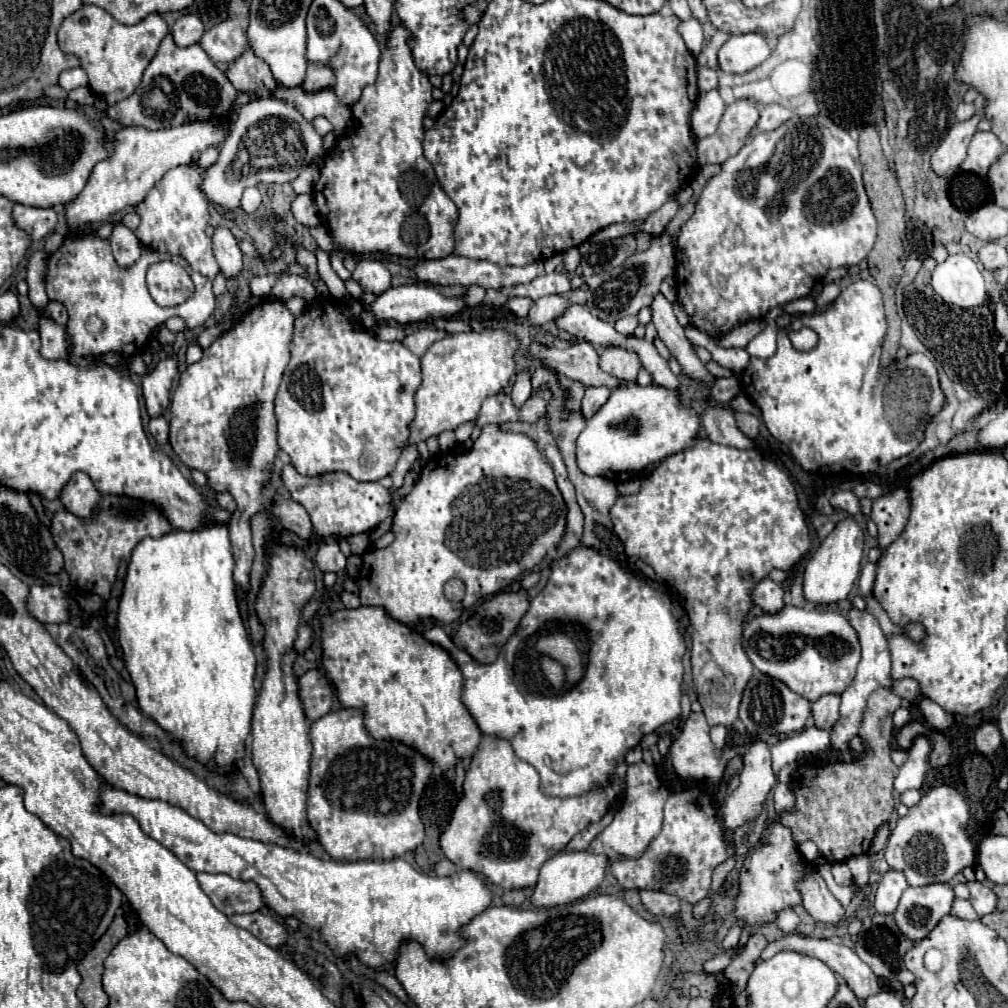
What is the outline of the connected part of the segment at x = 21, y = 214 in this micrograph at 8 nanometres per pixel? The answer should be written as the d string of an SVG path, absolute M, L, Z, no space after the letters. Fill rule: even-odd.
M14 205L12 219L14 219L16 227L20 227L24 233L28 233L28 237L32 241L40 241L54 231L58 215L52 207L38 209L38 207L28 207L28 205Z

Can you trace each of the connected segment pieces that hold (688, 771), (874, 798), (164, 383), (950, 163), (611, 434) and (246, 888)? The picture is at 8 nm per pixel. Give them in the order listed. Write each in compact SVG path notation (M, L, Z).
M692 713L680 733L680 737L672 743L670 747L670 759L676 775L680 779L692 779L692 781L708 781L708 783L718 783L724 775L726 763L740 753L740 747L734 745L724 745L722 753L716 755L716 745L710 739L710 725L704 717L704 713Z
M876 689L868 699L868 709L860 725L860 737L868 743L868 751L852 763L828 763L824 767L798 767L792 777L792 789L796 793L796 809L780 817L782 825L788 825L796 837L796 843L814 841L822 857L830 863L846 861L852 855L862 855L870 849L876 829L890 821L894 811L892 783L898 767L890 759L892 737L892 713L900 707L902 699L892 689Z
M166 357L162 359L154 371L144 375L142 381L142 395L146 403L146 411L150 417L162 415L168 405L170 405L170 389L172 389L172 379L178 375L176 369L176 359Z
M982 109L970 119L970 121L962 121L956 123L948 135L944 137L944 141L940 143L940 147L932 153L930 159L930 167L938 177L952 177L958 167L962 165L962 161L966 159L966 149L968 143L972 139L972 135L976 133L976 125L982 119Z
M626 383L624 387L614 389L600 411L586 421L586 427L576 441L576 461L582 473L606 477L614 483L640 479L640 473L646 471L648 465L692 447L698 439L698 431L698 415L692 409L682 407L676 391L658 385L640 387L638 383Z
M196 873L196 879L204 893L208 893L212 905L216 905L222 913L254 913L264 907L258 885L250 881L238 881L228 875L214 873Z

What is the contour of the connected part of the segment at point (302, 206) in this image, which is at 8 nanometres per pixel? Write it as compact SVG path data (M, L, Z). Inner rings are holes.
M296 195L296 199L292 201L292 215L298 223L302 223L306 227L312 227L312 225L320 223L318 209L316 209L316 203L314 203L312 195Z

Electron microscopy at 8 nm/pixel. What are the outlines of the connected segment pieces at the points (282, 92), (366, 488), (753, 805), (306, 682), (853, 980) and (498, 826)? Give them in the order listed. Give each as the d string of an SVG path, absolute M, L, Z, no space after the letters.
M278 85L278 91L274 93L278 99L286 99L290 105L298 107L306 121L312 121L318 115L324 115L332 125L336 135L342 133L346 127L348 117L352 117L352 111L348 107L342 107L336 93L332 89L324 89L320 93L304 93L302 87L284 87Z
M290 463L282 467L282 485L288 489L290 497L300 503L306 513L310 515L312 527L316 535L330 537L330 535L358 535L372 531L378 523L382 523L390 515L390 491L384 489L380 483L356 481L344 471L324 473L324 475L300 475Z
M754 741L752 747L748 749L748 753L744 755L744 769L740 771L740 785L732 791L732 795L728 795L720 815L722 815L722 823L726 829L734 831L736 827L742 827L748 821L754 821L766 803L766 797L770 793L770 789L778 783L778 777L774 775L772 767L770 767L770 749L764 741Z
M310 669L298 677L300 701L304 707L304 715L308 721L316 721L326 715L332 707L334 691L330 681L324 677L320 669Z
M790 933L790 935L784 935L782 939L776 939L772 943L768 943L764 947L764 951L760 953L760 957L756 961L764 961L764 959L770 959L772 955L776 955L778 951L796 951L796 953L804 953L804 955L810 955L810 957L816 957L820 961L824 961L834 973L838 973L846 985L856 993L858 999L866 999L870 995L876 995L880 991L880 985L878 985L878 977L872 973L872 969L844 943L838 943L836 939L818 939L818 937L810 937L810 935L802 935L802 933Z
M486 735L486 737L482 737L480 747L478 747L476 755L472 757L470 769L468 769L466 779L464 779L464 795L454 809L454 815L452 815L448 829L440 837L440 847L442 847L444 855L458 869L476 871L478 875L482 875L486 881L490 881L496 887L502 887L508 891L534 887L544 861L548 861L548 857L552 857L554 853L562 851L566 847L566 843L576 833L584 831L590 823L596 823L606 815L610 803L624 789L626 763L620 763L616 767L614 775L616 775L614 781L606 789L594 789L586 795L568 797L568 799L548 797L540 791L540 779L538 779L536 769L532 765L528 765L526 761L520 761L516 757L512 745L506 739Z

